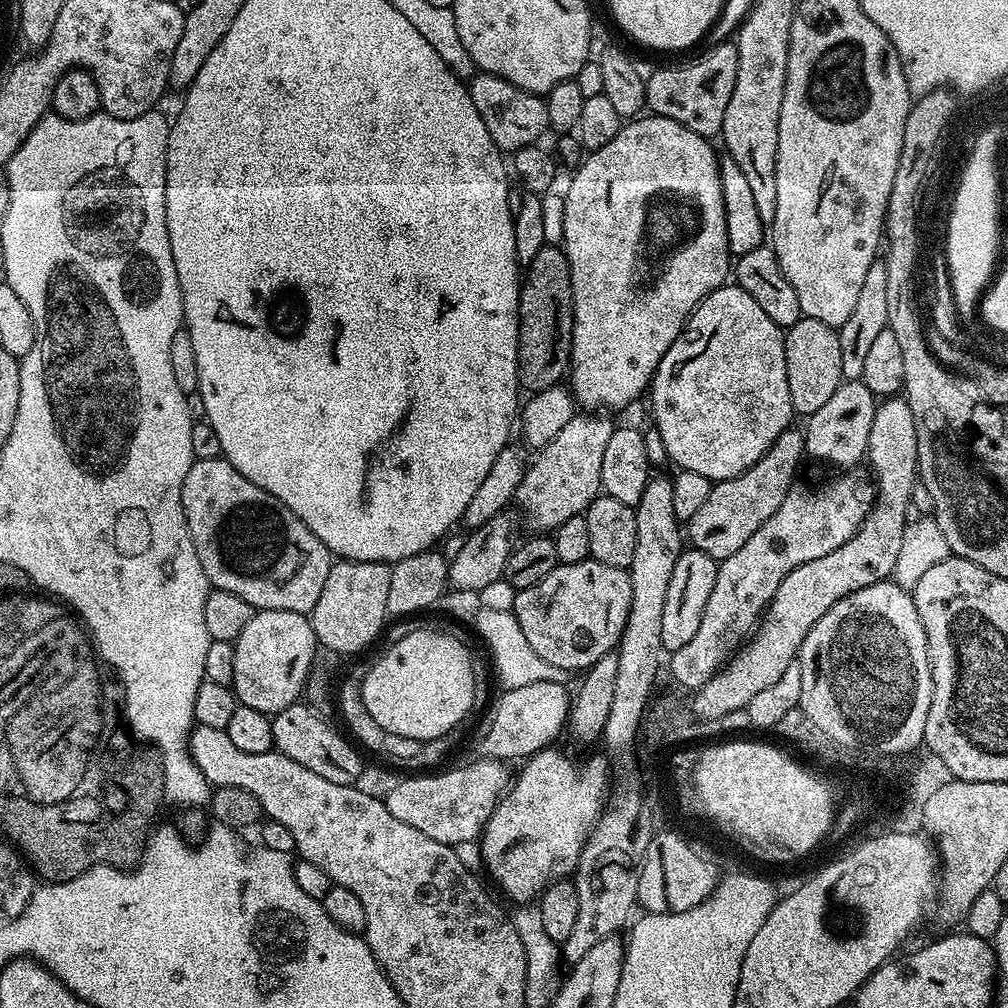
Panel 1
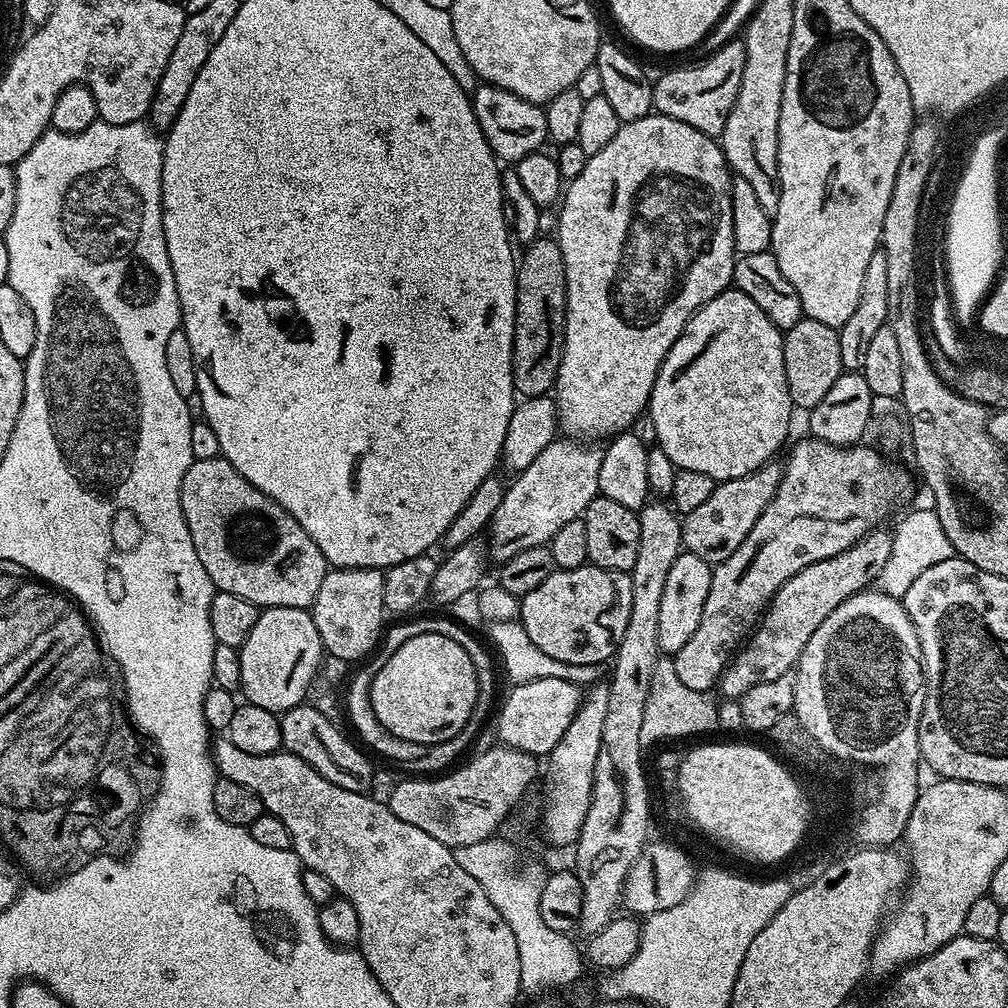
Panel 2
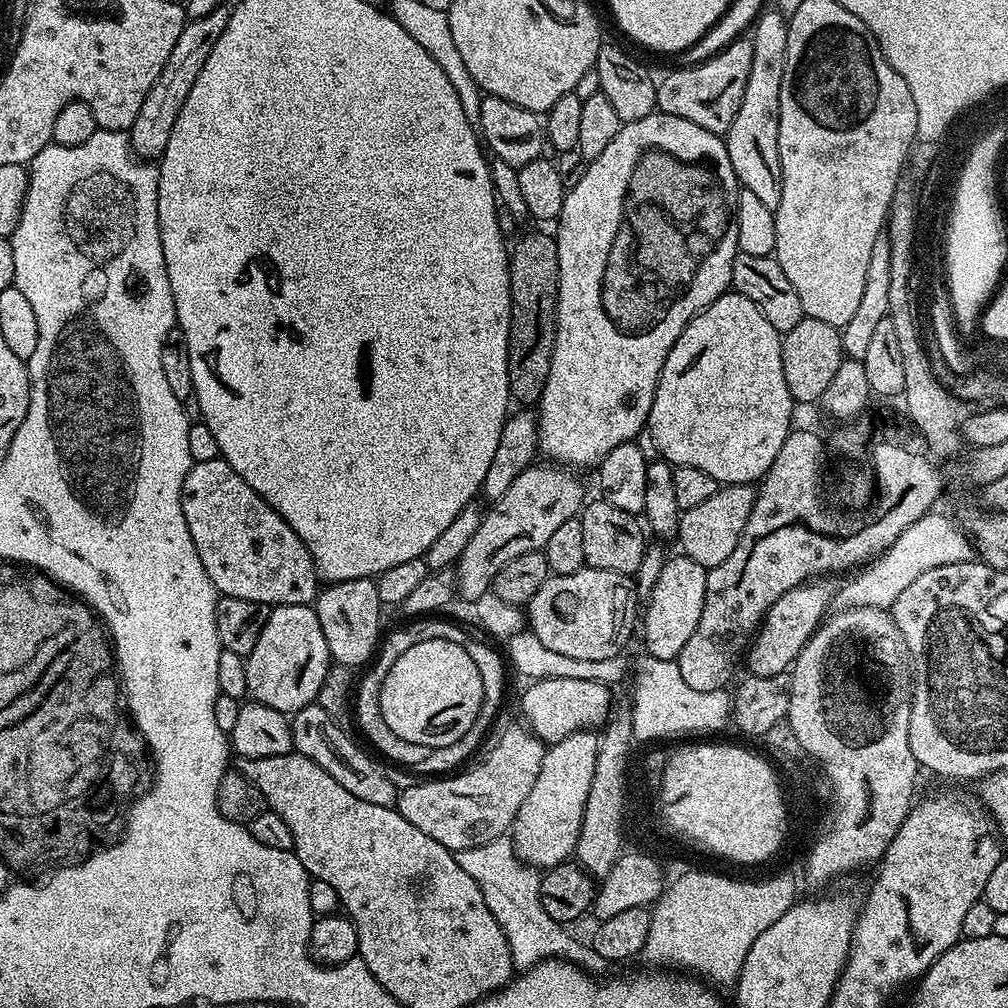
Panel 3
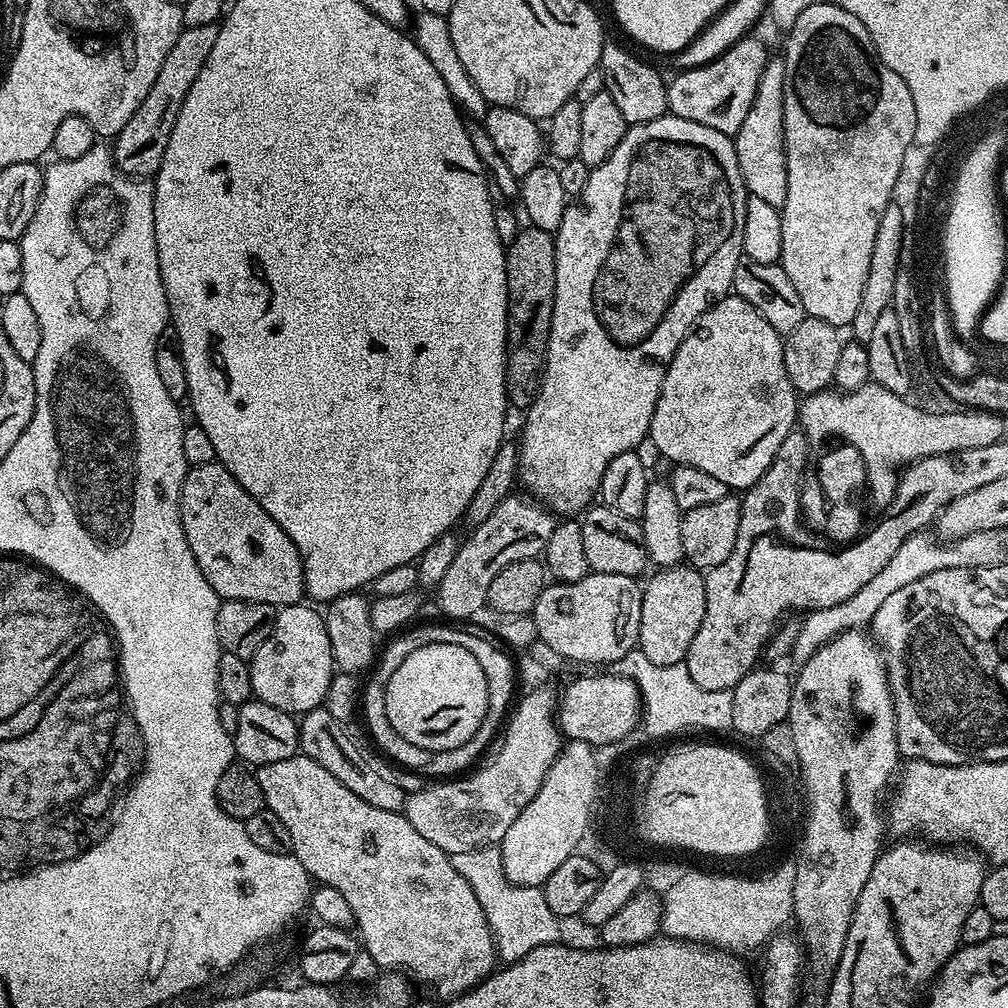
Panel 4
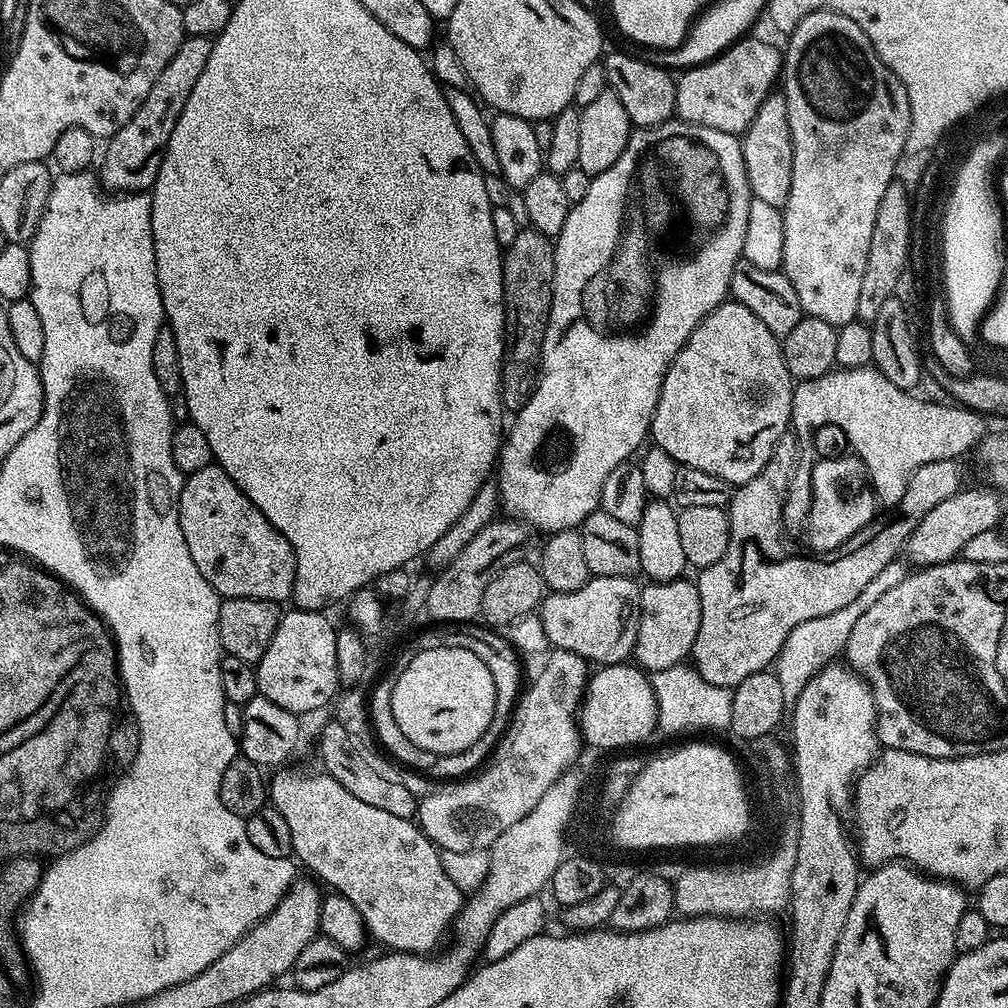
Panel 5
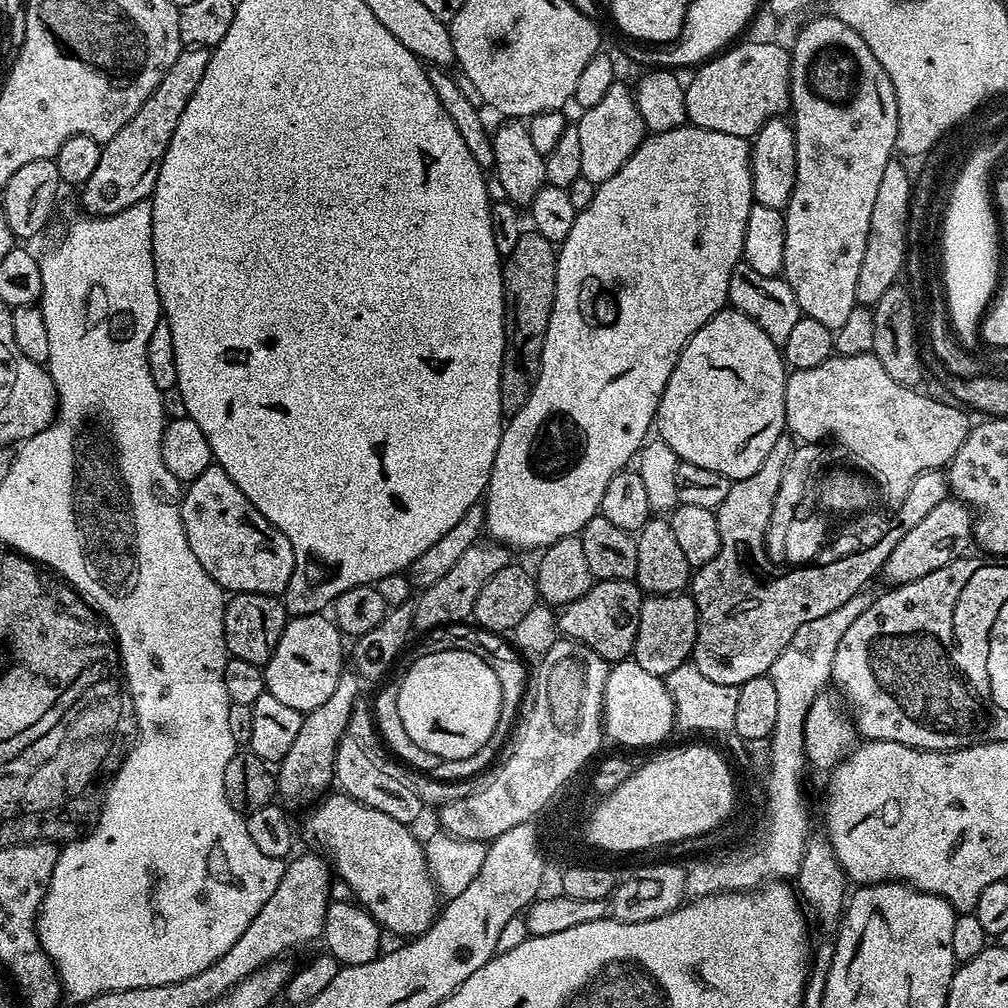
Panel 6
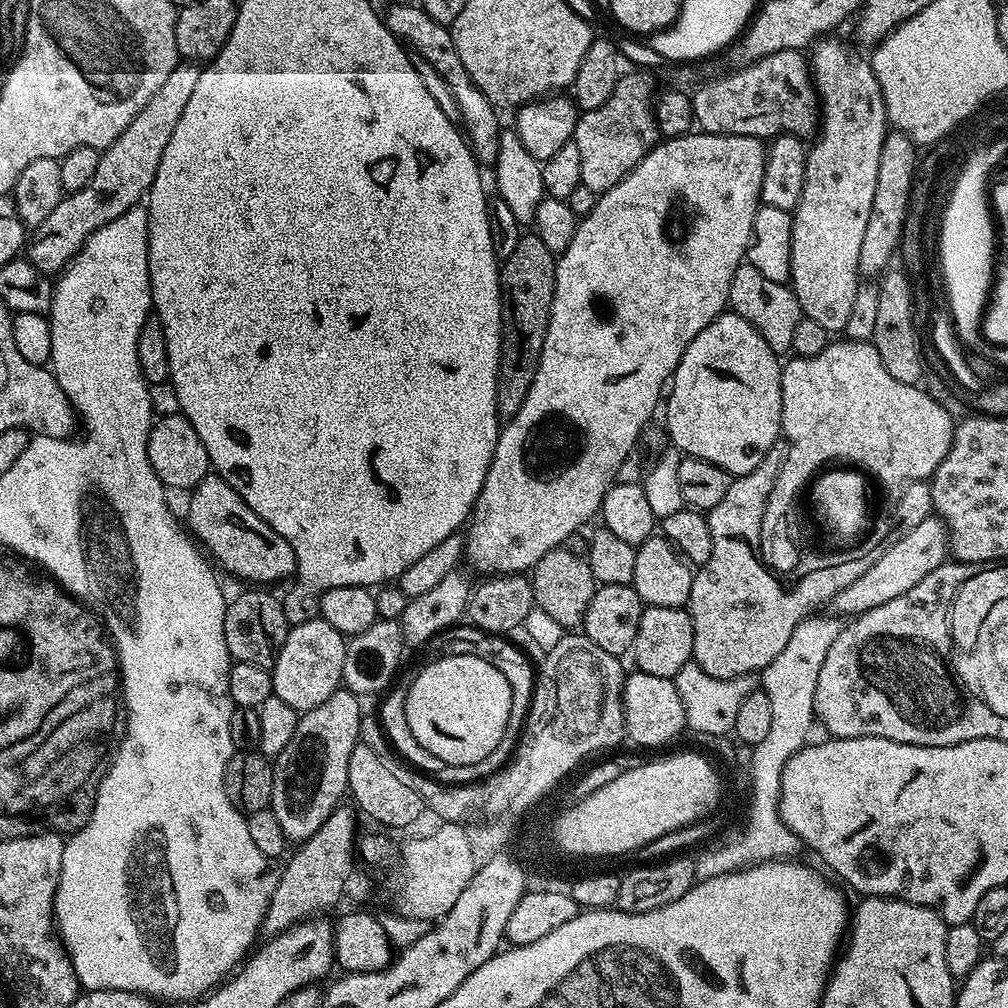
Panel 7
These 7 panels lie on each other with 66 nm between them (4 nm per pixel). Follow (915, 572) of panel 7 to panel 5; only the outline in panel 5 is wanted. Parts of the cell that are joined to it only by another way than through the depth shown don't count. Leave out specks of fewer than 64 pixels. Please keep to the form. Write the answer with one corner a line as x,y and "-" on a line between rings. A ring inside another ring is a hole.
970,486
960,489
946,502
934,506
934,510
930,510
930,514
926,514
922,522
918,522
914,534
910,534
906,545
907,559
912,559
916,566
945,564
948,560
957,559
966,544
977,534
995,529
1002,516
1001,495
993,489
985,488

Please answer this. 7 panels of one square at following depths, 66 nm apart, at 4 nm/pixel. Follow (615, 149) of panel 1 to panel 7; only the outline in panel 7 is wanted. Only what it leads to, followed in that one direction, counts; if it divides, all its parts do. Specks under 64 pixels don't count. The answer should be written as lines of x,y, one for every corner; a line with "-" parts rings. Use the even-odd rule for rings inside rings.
693,130
686,136
661,139
645,154
642,162
635,164
615,186
599,193
594,210
590,210
590,214
583,216
577,223
574,238
570,238
570,246
566,246
566,250
559,253
556,262
554,302
550,310
542,358
534,382
530,386
530,394
526,394
522,410
518,410
518,414
514,414
500,429
486,482
482,482
482,490
478,494
476,506
472,509
470,523
466,528
466,560
478,571
484,572
480,574
527,573
544,554
568,542
566,540
591,516
595,517
599,513
606,490
617,483
621,475
620,467
627,462
632,447
639,442
640,431
651,422
655,412
657,415
666,385
676,373
682,354
686,354
686,346
690,346
690,342
694,342
694,338
698,338
698,334
706,330
706,326
710,326
710,322
714,322
714,318
718,318
720,313
728,308
734,270
738,270
738,266
745,263
748,243
752,241
754,218
762,207
760,191
765,151
765,141
759,136
715,136
709,132

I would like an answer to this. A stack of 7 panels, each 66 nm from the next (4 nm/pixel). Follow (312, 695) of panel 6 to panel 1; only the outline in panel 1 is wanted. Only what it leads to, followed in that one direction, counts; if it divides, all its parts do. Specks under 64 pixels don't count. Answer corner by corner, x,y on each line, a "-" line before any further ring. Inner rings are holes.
257,611
234,643
234,678
230,687
240,704
275,714
301,699
318,647
312,621
305,613

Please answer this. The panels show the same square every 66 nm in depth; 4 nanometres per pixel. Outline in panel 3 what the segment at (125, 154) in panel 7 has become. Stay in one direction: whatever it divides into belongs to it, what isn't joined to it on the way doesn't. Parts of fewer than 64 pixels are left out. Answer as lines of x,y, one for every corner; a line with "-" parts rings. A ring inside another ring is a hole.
216,7
210,14
197,20
189,19
185,23
182,34
178,34
178,42
170,58
166,58
166,66
162,66
162,74
150,86
150,94
146,94
146,102
142,102
142,110
138,110
138,118
134,118
130,129
132,151
142,160
155,161
164,155
166,142
170,142
170,130
174,130
174,122
178,122
178,113
182,111
182,102
186,102
186,94
190,94
190,86
194,86
198,74
202,74
202,66
206,66
206,58
210,58
210,50
214,50
214,42
222,38
222,30
226,30
229,9

